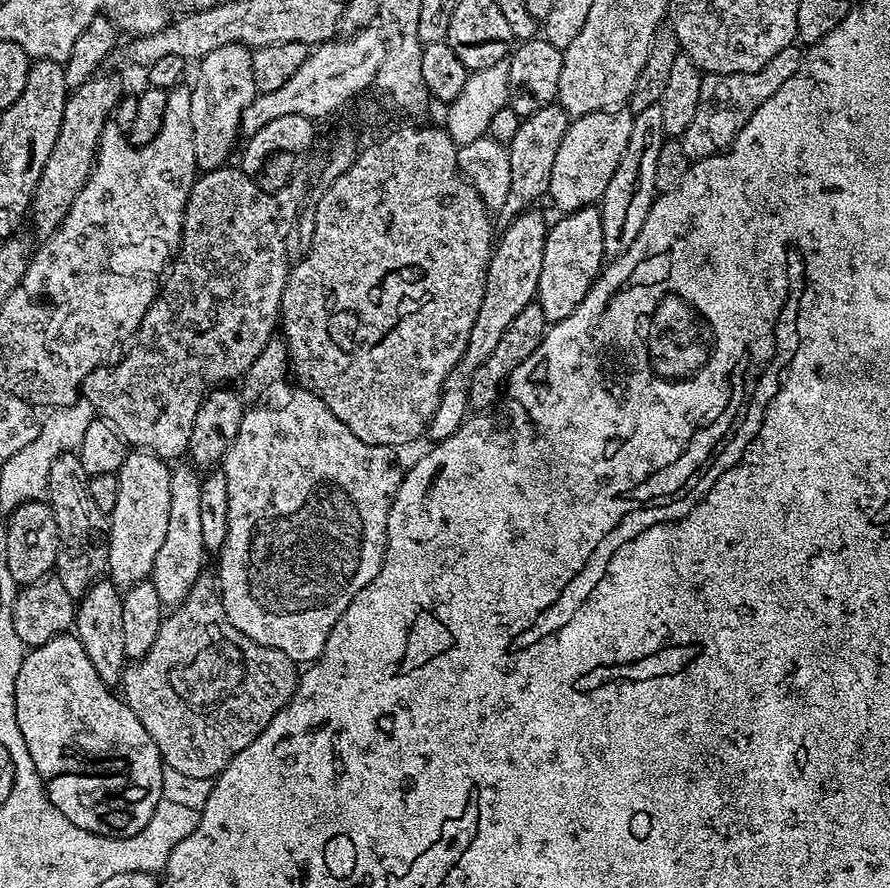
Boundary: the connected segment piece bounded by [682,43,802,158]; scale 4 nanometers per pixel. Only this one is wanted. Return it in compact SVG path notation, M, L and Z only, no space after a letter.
M795 43L786 46L786 50L778 50L766 66L757 72L743 72L742 74L705 75L702 82L702 98L698 98L698 110L694 113L694 122L685 130L682 143L689 158L703 158L715 156L717 151L736 139L742 126L786 82L786 78L793 76L802 63L802 52Z

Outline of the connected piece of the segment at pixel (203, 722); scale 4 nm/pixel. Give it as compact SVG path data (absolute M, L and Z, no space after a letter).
M202 574L184 601L165 615L154 646L150 646L142 659L131 661L124 669L124 676L132 676L132 692L138 690L138 704L148 704L148 714L152 714L152 718L144 716L141 720L160 720L160 724L147 724L146 730L150 738L154 738L165 765L191 778L212 780L239 752L246 750L290 702L298 683L298 664L282 650L267 648L246 638L238 626L231 624L220 601L217 581Z

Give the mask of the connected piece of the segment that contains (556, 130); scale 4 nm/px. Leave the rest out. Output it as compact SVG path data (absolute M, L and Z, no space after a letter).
M559 102L550 106L542 106L542 110L534 110L534 114L521 119L514 138L507 141L506 147L510 154L510 194L506 194L506 206L498 209L498 216L504 222L513 220L522 212L527 212L533 207L535 200L545 199L550 186L550 170L554 170L554 154L558 154L558 146L562 146L562 138L566 134L570 123L568 112Z

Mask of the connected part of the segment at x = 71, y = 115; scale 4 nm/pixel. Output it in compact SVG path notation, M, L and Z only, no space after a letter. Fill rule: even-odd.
M97 74L82 86L69 91L68 101L62 110L58 142L54 142L54 150L50 150L46 166L42 166L42 174L32 196L30 224L32 220L33 226L36 227L37 241L49 240L56 233L70 206L74 206L78 190L86 186L88 176L92 173L92 165L96 162L96 147L100 145L100 135L104 127L110 123L110 117L115 113L116 104L122 95L119 82L112 76L104 75Z

